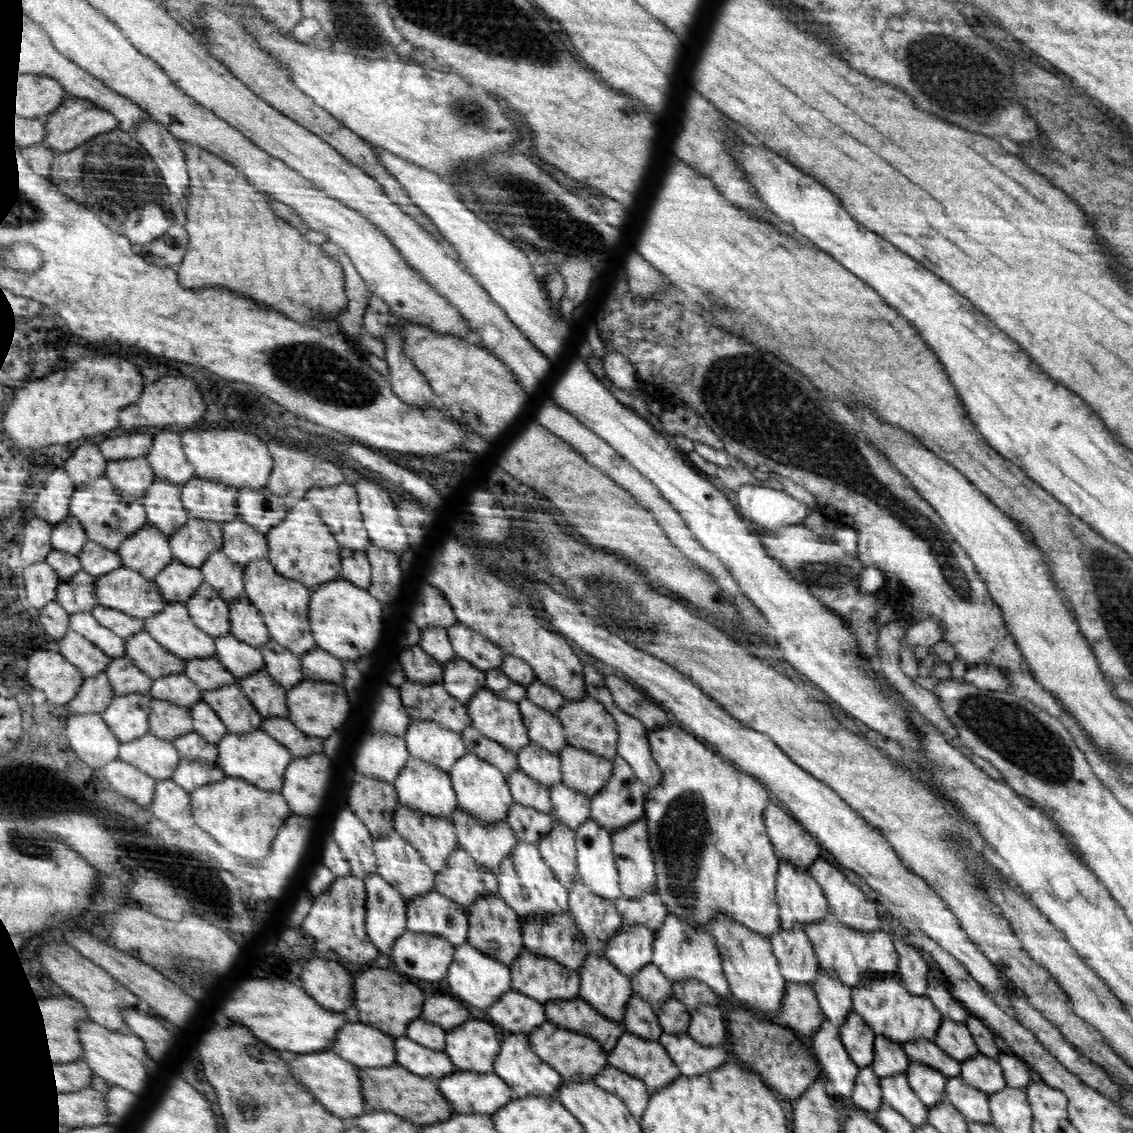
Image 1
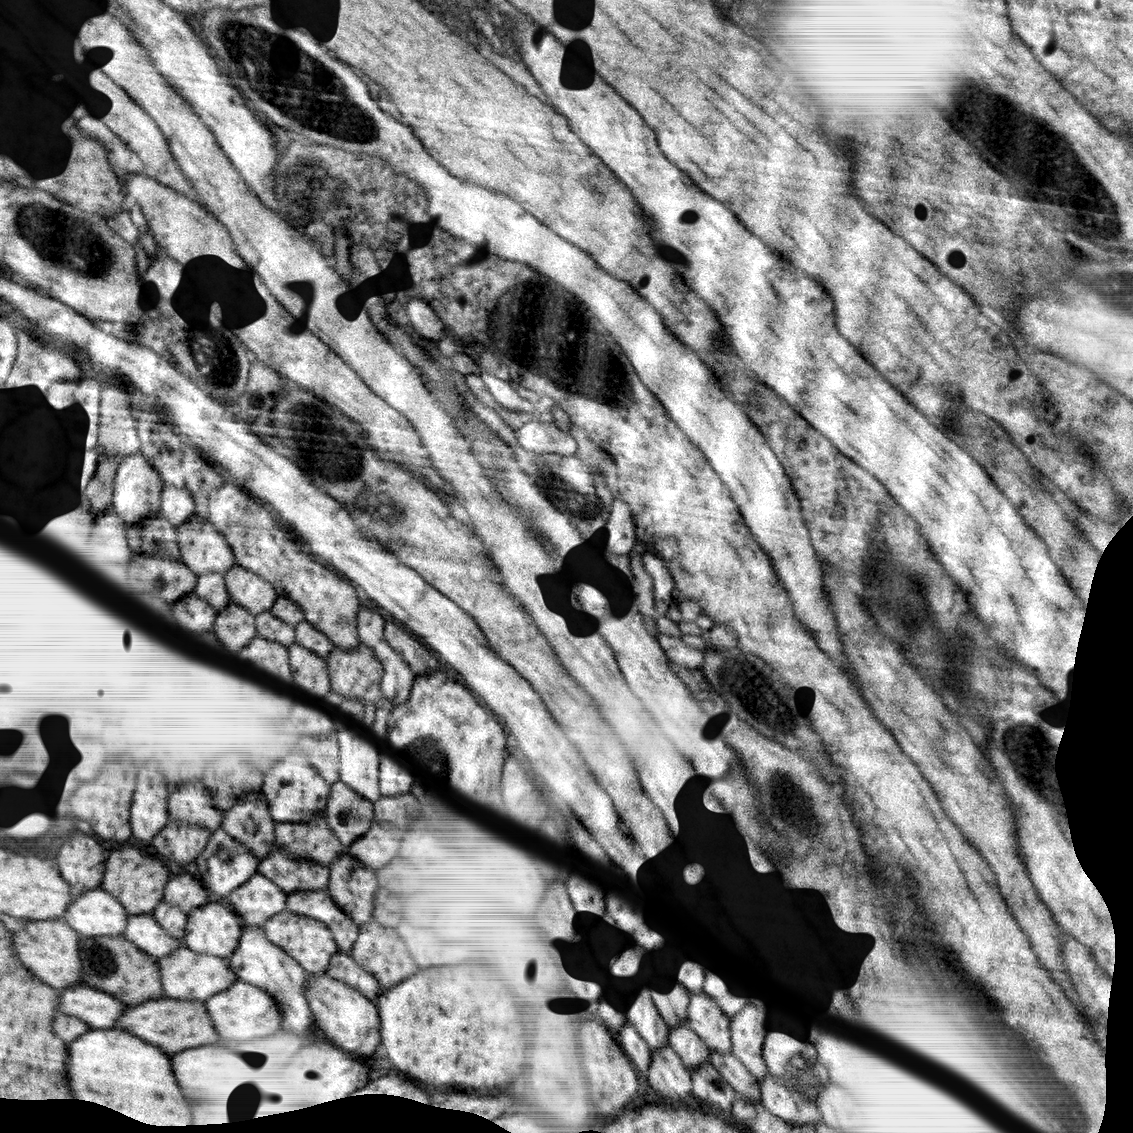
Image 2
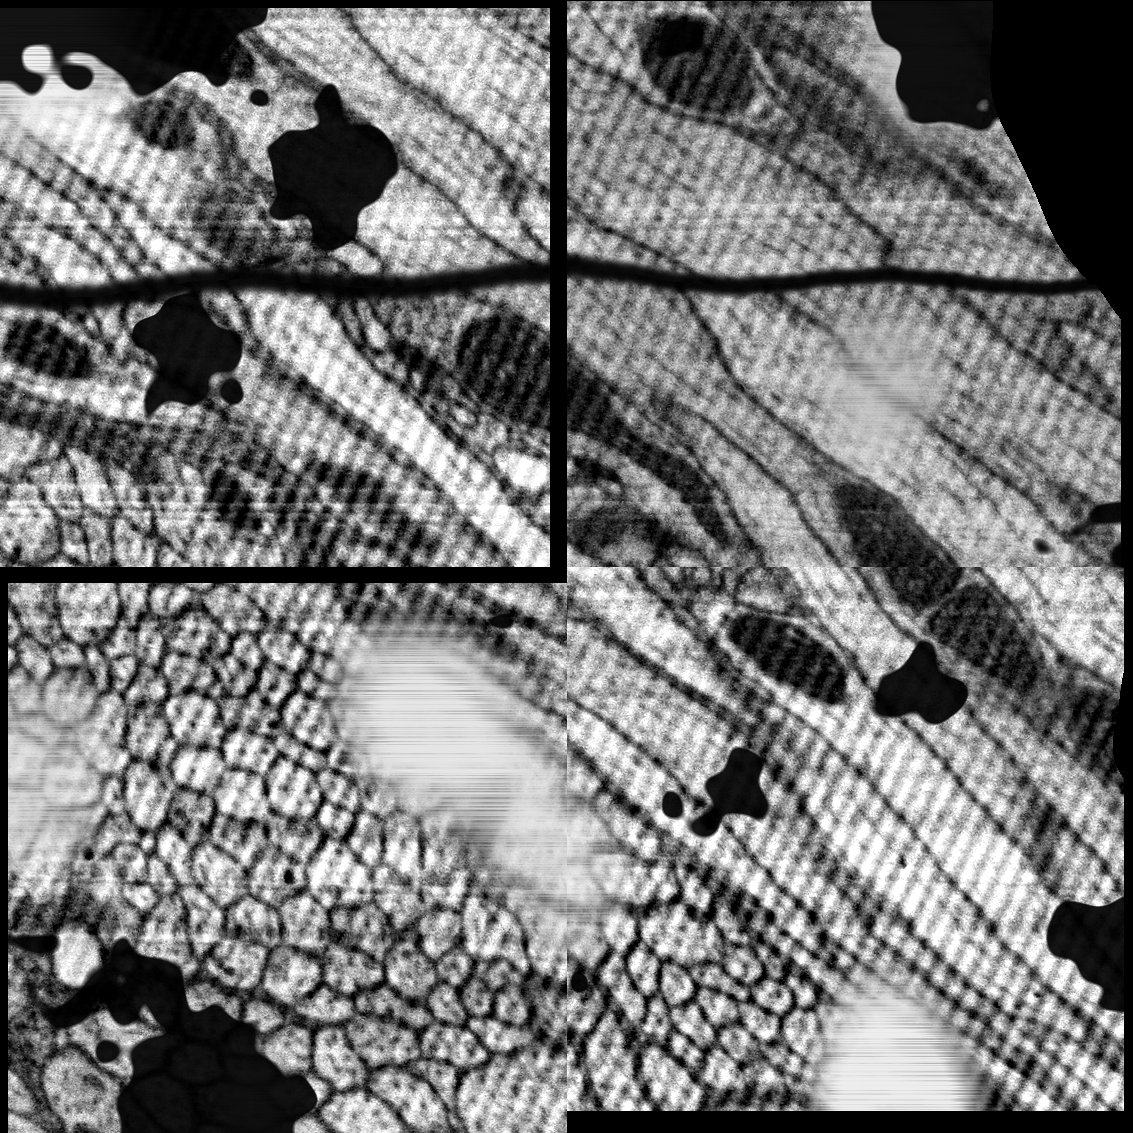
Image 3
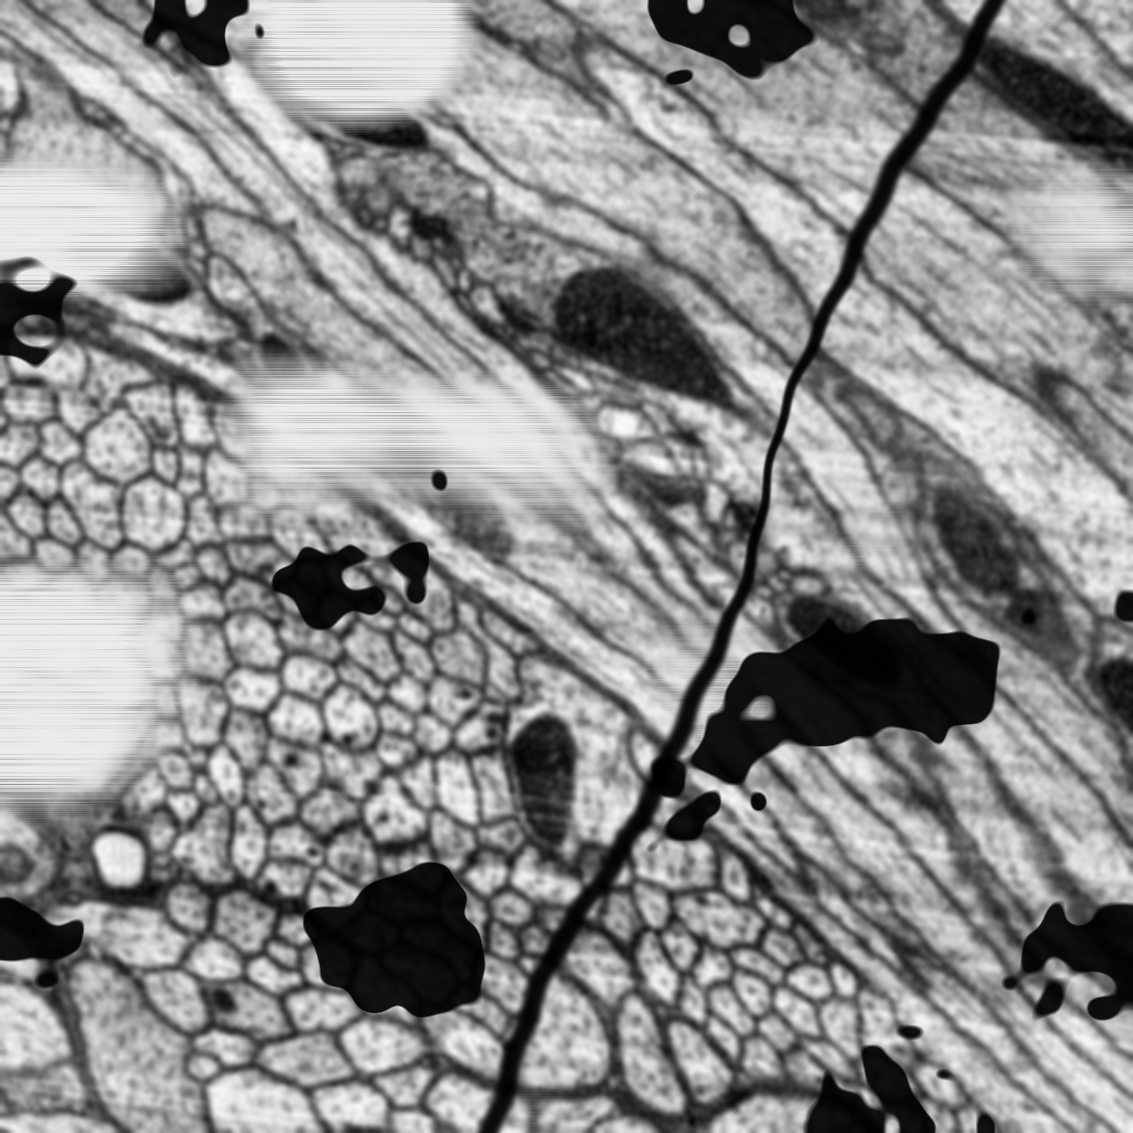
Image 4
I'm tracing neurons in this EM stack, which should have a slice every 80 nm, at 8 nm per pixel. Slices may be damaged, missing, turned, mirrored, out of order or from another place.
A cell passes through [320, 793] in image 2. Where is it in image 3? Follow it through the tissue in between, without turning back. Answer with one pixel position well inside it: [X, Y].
[336, 877]

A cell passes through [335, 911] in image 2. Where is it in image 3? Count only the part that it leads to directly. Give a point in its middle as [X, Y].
[385, 1002]

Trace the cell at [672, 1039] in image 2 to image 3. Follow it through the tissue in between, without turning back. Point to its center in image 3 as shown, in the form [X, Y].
[735, 1040]

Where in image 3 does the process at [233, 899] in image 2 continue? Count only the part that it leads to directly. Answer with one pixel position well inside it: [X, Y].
[327, 1008]

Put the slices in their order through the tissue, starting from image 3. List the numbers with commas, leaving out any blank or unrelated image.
3, 1, 4, 2

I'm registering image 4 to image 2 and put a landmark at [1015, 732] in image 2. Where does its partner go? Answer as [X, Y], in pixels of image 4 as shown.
[1105, 666]

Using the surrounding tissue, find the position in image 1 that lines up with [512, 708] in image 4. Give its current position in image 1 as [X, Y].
[649, 790]

